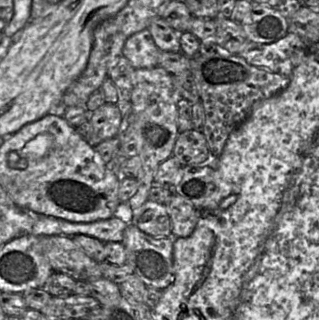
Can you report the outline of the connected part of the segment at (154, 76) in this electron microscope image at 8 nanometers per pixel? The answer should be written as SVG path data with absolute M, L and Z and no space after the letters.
M162 67L150 69L135 69L133 76L133 89L131 93L132 113L140 112L154 101L177 102L181 97L176 94L173 86L172 75Z

